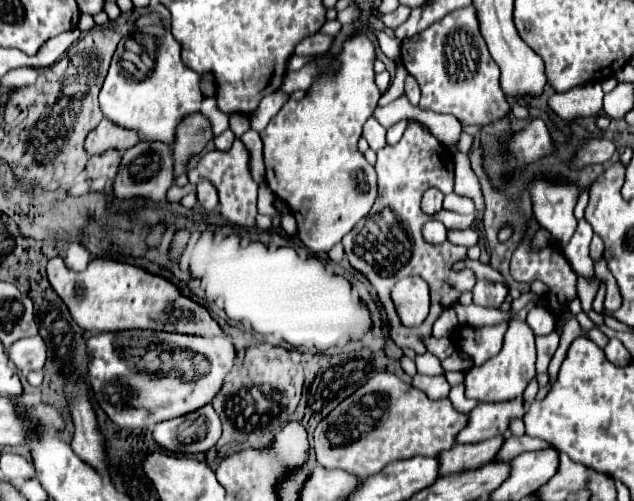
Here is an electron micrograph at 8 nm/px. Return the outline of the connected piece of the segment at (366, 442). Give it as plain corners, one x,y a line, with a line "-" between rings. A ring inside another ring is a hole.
378,373
316,425
314,455
326,469
342,469
364,479
382,471
392,461
416,455
436,457
454,445
454,437
466,421
466,415
460,415
448,399
432,401
396,375

